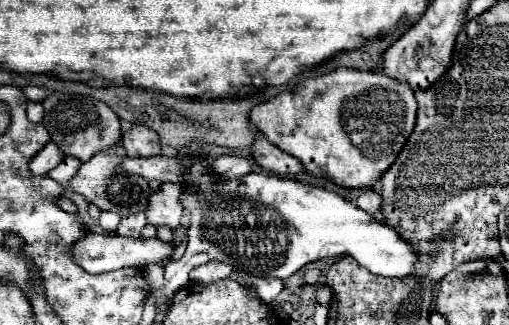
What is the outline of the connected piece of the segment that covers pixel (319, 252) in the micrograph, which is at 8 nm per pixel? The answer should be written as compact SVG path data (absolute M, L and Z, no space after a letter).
M188 152L188 160L190 160L190 166L188 170L184 170L186 180L182 182L184 192L180 196L180 204L186 210L188 220L190 220L188 244L186 244L186 254L180 258L180 262L168 262L164 266L166 280L164 280L162 290L166 292L166 296L172 298L176 290L188 284L190 270L210 260L232 264L234 270L246 272L256 278L286 280L292 274L296 274L302 266L306 266L308 262L348 254L356 258L360 266L364 266L366 270L378 276L404 278L404 276L414 274L416 252L392 228L370 218L368 212L360 210L358 206L344 200L336 192L330 192L318 186L310 186L310 184L302 184L298 180L282 178L276 174L266 174L266 172L250 172L242 180L216 176L204 152Z

